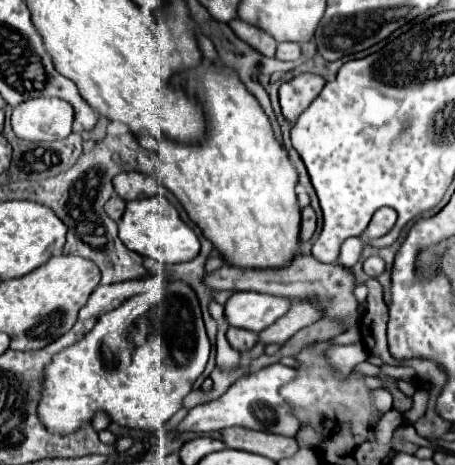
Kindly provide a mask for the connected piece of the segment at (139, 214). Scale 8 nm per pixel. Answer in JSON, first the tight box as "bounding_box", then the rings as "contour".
{"bounding_box":[119,194,199,264],"contour":[[[159,194],[127,204],[127,210],[119,220],[119,238],[129,250],[145,258],[153,258],[161,264],[189,262],[199,254],[197,234],[179,218],[179,212],[175,210],[175,206],[169,204],[165,196],[159,196]]]}

